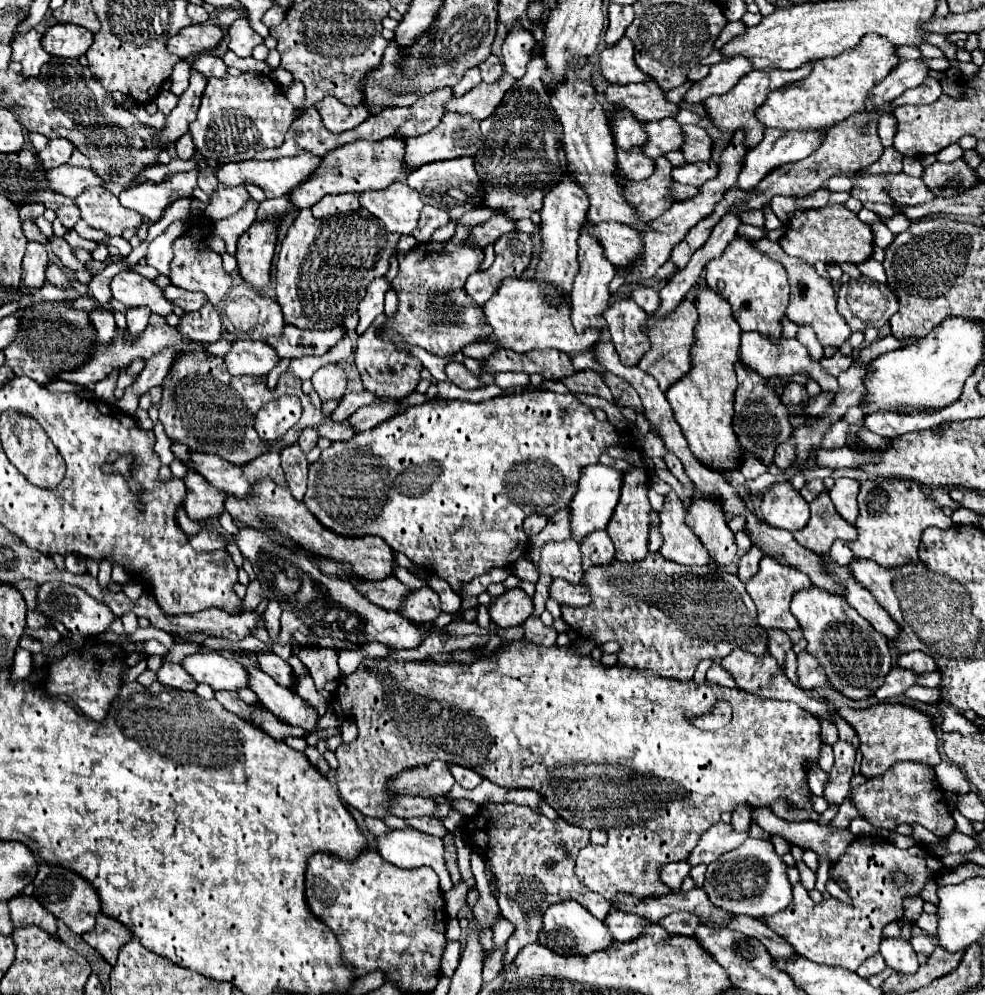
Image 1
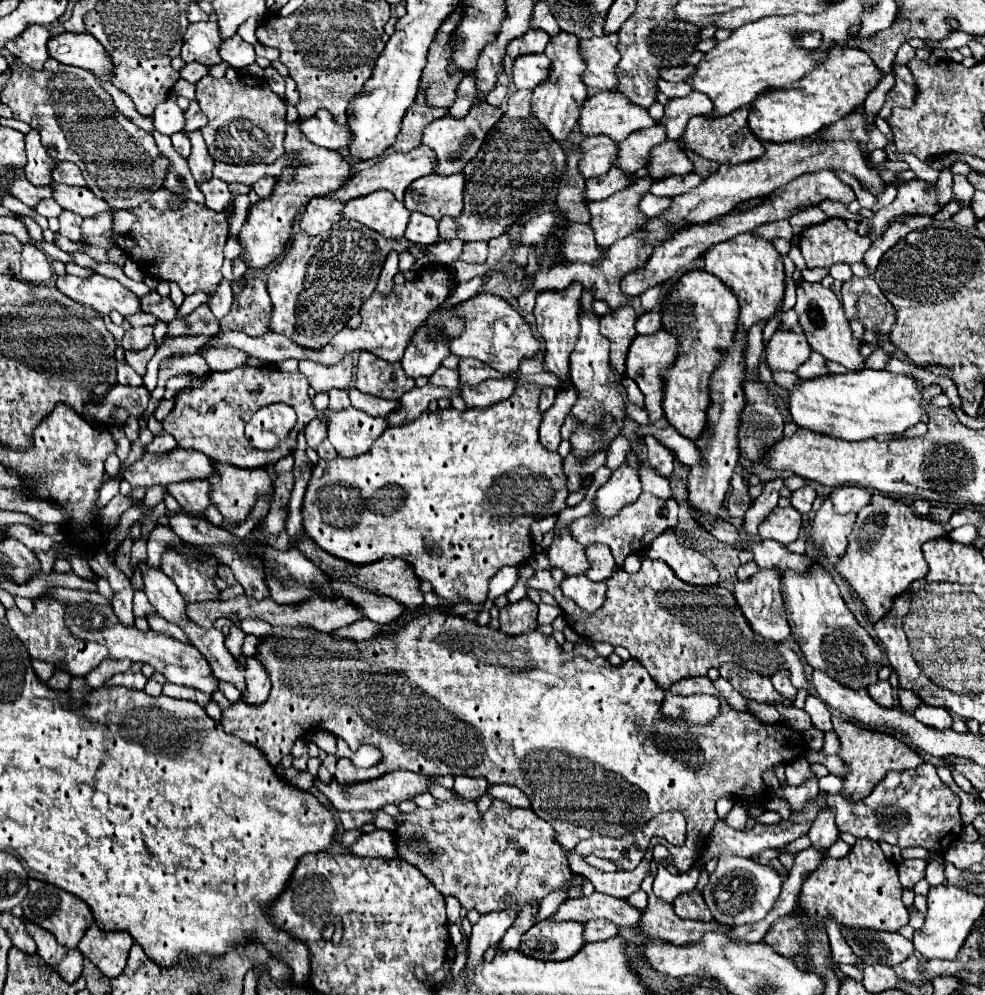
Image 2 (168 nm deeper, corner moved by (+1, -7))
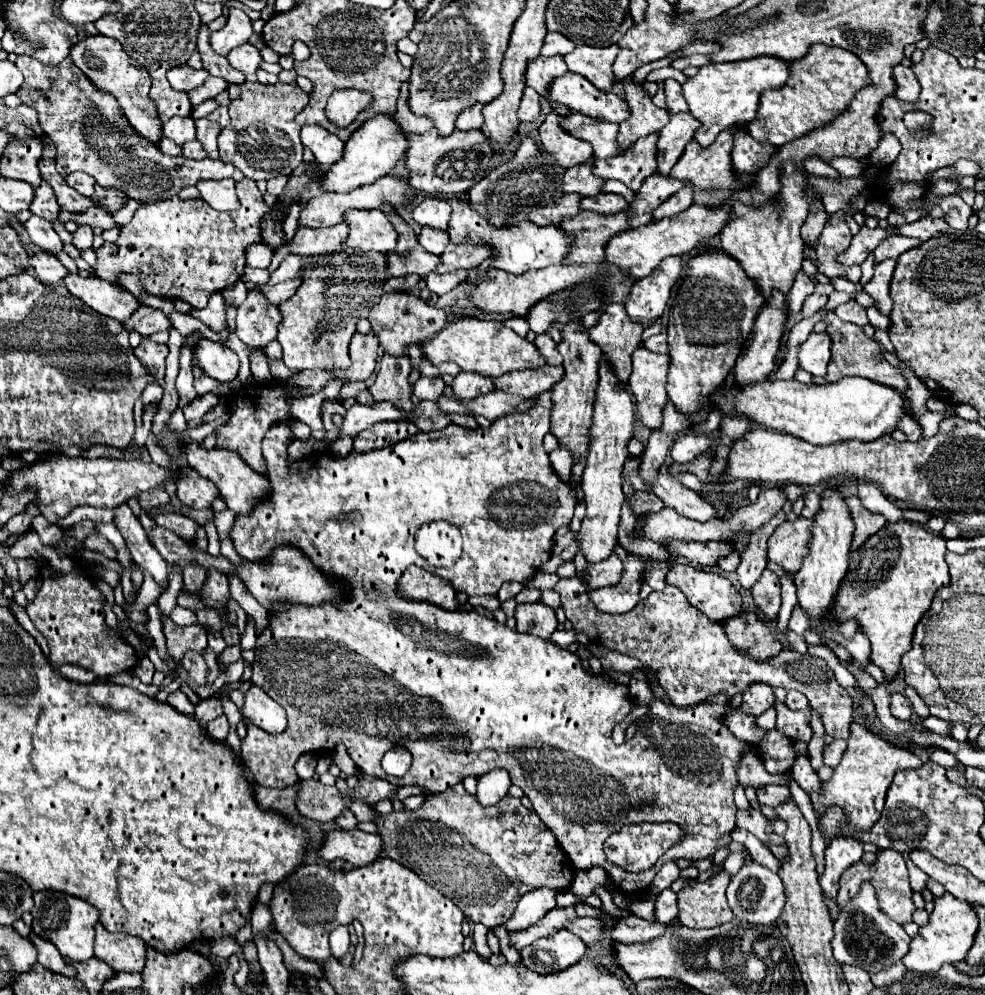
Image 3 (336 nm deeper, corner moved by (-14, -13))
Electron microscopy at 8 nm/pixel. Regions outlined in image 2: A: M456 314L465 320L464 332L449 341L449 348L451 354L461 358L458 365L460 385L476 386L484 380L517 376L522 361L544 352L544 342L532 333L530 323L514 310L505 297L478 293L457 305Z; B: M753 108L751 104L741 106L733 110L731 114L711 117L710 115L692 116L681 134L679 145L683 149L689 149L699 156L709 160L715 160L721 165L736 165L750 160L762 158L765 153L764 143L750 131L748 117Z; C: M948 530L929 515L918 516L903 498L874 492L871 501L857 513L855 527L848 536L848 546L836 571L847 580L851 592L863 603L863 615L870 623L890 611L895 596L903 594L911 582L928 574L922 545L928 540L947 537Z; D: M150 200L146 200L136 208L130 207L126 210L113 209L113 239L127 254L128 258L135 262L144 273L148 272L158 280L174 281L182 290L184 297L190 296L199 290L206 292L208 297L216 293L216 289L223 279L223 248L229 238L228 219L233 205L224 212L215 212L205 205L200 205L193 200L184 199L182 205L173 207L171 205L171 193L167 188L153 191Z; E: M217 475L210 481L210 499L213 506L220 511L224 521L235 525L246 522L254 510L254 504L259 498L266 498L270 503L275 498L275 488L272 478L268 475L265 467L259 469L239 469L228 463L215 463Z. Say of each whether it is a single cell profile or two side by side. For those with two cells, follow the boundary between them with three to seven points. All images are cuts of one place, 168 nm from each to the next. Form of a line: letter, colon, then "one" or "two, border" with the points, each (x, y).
A: two, border (461, 359), (466, 356), (478, 359), (507, 375)
B: one
C: one
D: two, border (129, 208), (136, 216), (136, 220), (125, 233), (120, 234), (114, 231)
E: one

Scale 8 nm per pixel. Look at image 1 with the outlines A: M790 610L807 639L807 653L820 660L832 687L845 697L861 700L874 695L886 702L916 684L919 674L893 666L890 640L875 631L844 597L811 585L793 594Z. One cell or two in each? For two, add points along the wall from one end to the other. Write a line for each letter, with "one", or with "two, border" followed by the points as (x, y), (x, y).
A: two, border (892, 665), (891, 669), (884, 676), (884, 680), (874, 691), (874, 694)

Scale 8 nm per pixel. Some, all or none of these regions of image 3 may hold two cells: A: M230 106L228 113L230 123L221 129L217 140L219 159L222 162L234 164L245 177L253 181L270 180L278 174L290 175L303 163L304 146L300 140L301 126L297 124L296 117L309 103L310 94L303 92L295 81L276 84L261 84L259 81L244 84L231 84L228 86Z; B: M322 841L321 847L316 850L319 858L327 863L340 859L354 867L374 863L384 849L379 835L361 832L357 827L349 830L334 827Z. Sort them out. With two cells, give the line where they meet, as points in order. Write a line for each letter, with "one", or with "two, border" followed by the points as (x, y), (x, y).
A: one
B: one

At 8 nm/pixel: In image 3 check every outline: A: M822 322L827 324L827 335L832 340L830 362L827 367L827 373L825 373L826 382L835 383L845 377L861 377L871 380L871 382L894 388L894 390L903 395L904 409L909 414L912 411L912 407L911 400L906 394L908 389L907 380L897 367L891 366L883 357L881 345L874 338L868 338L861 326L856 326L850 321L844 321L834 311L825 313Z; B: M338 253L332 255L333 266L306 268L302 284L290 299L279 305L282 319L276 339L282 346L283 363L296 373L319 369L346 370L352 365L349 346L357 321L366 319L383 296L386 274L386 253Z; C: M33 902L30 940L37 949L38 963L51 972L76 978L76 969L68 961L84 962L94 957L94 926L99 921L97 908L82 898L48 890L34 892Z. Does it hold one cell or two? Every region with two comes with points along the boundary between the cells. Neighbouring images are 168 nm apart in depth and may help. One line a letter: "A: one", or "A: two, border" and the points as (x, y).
A: one
B: one
C: two, border (31, 933), (50, 941), (67, 961)

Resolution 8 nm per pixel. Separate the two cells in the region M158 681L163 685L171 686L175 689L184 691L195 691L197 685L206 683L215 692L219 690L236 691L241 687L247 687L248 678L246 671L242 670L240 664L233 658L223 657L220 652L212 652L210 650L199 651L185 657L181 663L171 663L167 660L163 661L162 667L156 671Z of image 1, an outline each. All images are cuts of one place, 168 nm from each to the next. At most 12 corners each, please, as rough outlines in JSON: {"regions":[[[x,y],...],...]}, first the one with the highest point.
{"regions":[[[199,651],[180,663],[215,692],[247,687],[246,671],[220,652]],[[165,660],[156,671],[161,684],[194,692],[198,685],[180,663]]]}

